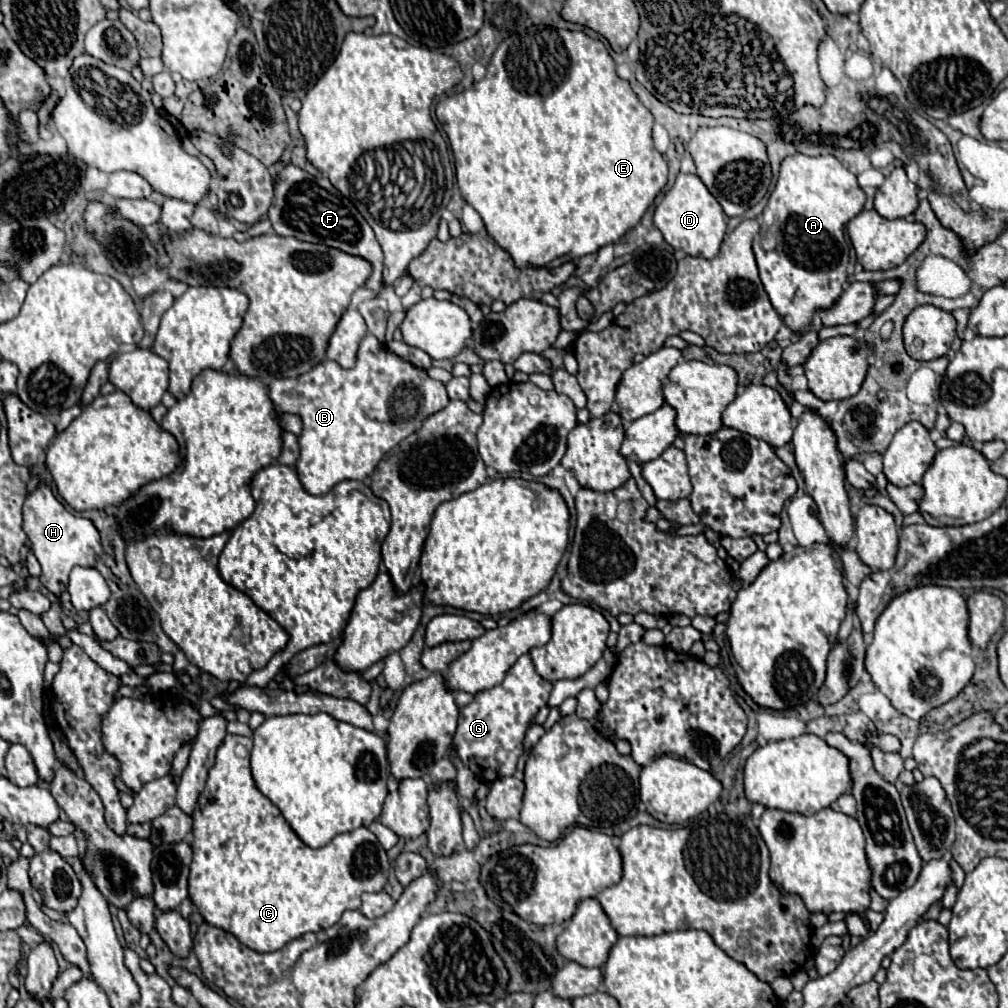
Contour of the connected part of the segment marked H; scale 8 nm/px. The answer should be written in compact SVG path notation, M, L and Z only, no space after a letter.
M48 485L38 487L32 495L26 497L22 529L32 543L32 551L36 555L38 563L42 565L40 581L54 595L58 595L60 591L66 589L68 573L74 565L94 567L98 557L102 555L100 535L98 535L96 527L92 525L92 521L70 515L70 511L64 505L60 505L60 501L54 497L54 493Z

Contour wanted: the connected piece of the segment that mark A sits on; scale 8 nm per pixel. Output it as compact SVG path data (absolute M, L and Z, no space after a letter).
M790 155L782 161L776 187L762 211L764 229L754 237L752 247L764 289L774 309L792 331L800 331L810 323L816 309L826 309L840 297L842 285L848 279L848 273L852 273L844 227L862 211L864 201L866 195L858 187L856 175L852 175L834 155Z

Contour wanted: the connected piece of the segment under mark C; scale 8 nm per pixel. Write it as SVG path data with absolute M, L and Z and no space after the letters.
M226 735L224 739L224 745L218 749L216 753L216 763L214 767L208 771L208 779L206 779L206 787L204 791L200 793L198 797L198 809L194 809L192 813L192 819L194 819L194 825L192 825L192 841L190 841L190 847L192 847L192 865L190 865L190 877L188 877L188 895L192 899L192 905L200 911L200 915L204 917L206 923L214 925L214 927L220 927L224 931L228 931L230 935L234 935L242 945L250 947L252 951L258 951L258 953L270 953L270 951L276 951L280 949L282 945L286 945L288 941L308 933L308 931L320 931L320 929L328 929L332 925L336 925L342 917L342 913L346 909L358 909L360 903L362 903L362 893L378 893L384 889L386 885L386 877L388 877L388 869L390 869L390 863L388 863L388 857L386 857L386 851L382 849L380 841L376 839L376 835L372 831L368 831L366 827L358 827L354 831L348 831L348 833L342 833L338 837L334 837L328 845L320 847L320 849L310 849L308 845L304 845L298 835L290 829L290 825L286 823L286 819L282 817L282 813L278 811L278 807L274 807L270 803L270 799L266 799L254 785L254 779L250 775L250 757L238 757L234 753L234 749L238 747L244 747L244 749L252 749L252 739L250 737L240 737L240 735Z

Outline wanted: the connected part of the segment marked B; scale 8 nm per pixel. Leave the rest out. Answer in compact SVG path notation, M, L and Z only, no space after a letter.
M370 333L360 341L352 369L324 359L300 377L274 379L268 389L276 411L302 419L300 457L294 467L302 487L312 495L324 495L344 479L368 481L378 461L392 447L418 431L424 417L450 401L444 383L430 379L426 371L390 353Z

